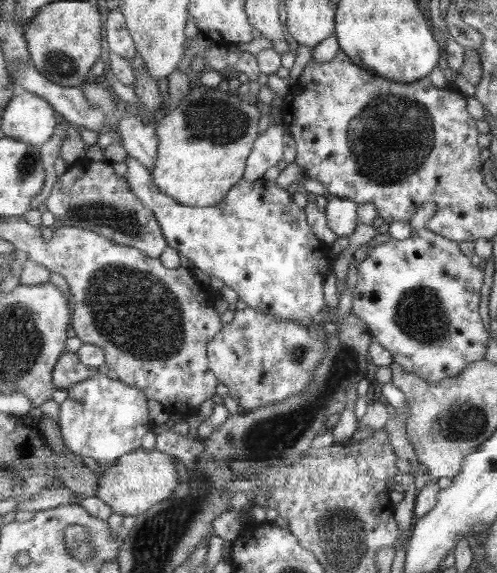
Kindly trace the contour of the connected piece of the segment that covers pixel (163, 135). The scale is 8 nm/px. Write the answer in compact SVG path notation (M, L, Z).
M194 87L187 99L179 104L175 111L167 112L157 122L157 135L160 139L159 157L155 171L152 172L155 183L163 193L170 195L181 205L211 207L221 205L228 193L244 179L249 156L260 136L261 110L244 98L231 97L215 89Z

